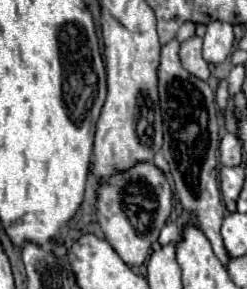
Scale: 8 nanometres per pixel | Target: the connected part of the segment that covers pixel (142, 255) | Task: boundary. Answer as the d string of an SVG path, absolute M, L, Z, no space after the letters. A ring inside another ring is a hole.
M139 163L125 173L117 173L105 187L97 189L99 225L109 245L129 267L139 267L149 259L149 249L159 239L159 231L171 215L171 201L169 181L153 163Z

